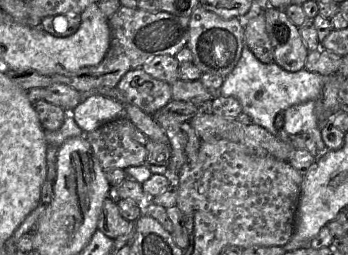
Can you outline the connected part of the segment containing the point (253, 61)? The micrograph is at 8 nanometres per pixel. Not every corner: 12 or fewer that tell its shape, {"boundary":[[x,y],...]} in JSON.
{"boundary":[[244,44],[219,95],[288,141],[274,119],[320,97],[326,76],[263,63]]}

